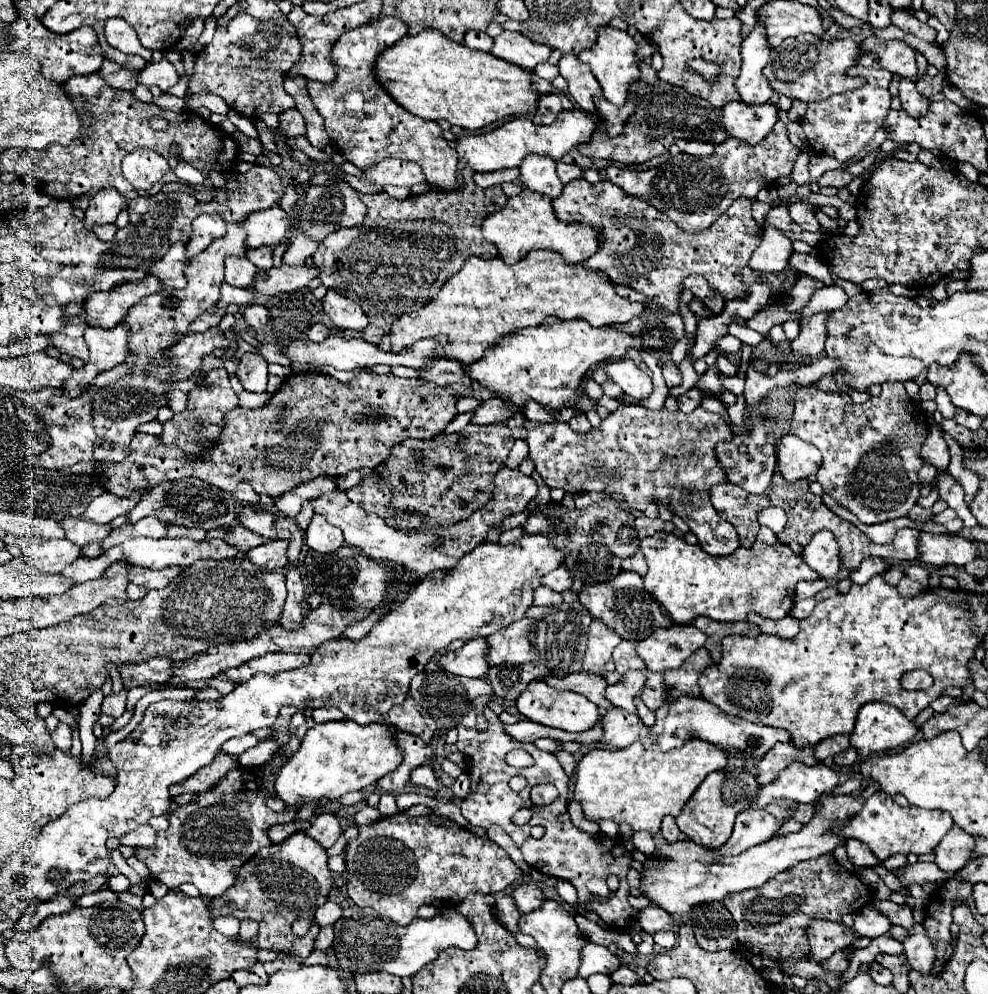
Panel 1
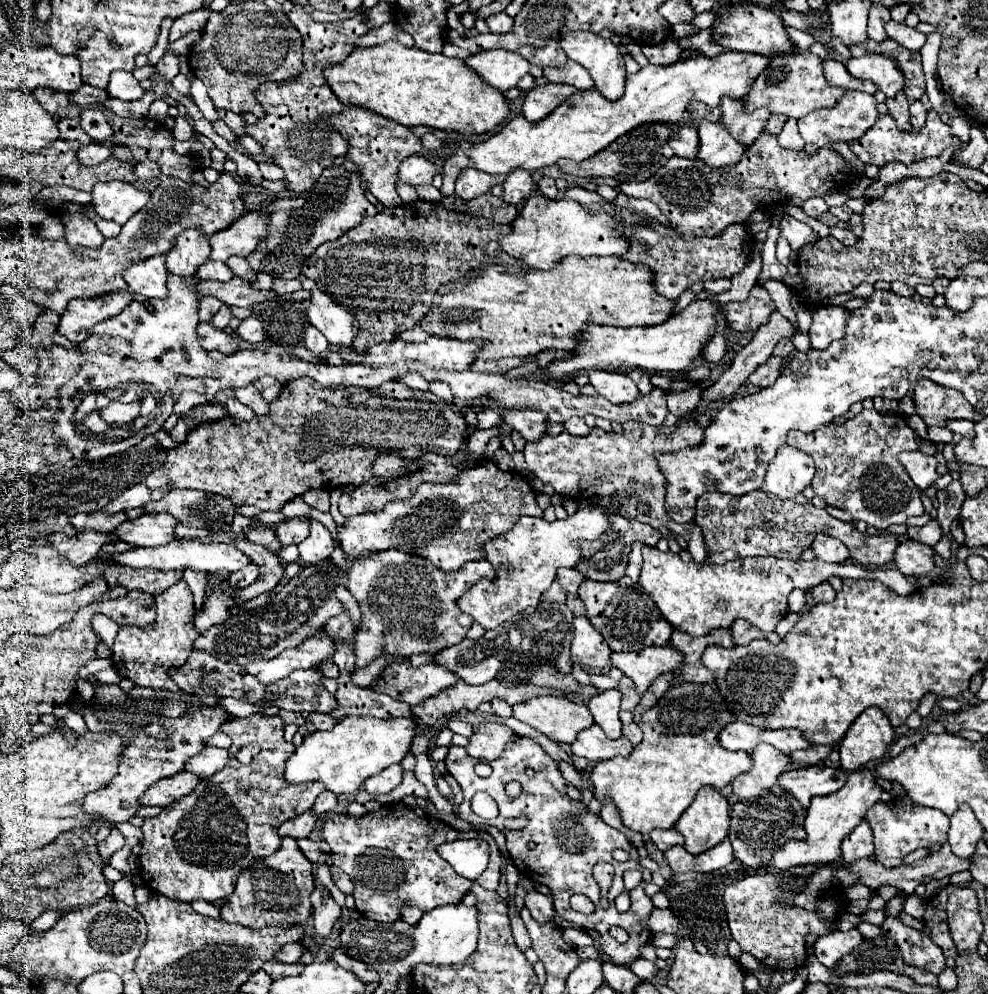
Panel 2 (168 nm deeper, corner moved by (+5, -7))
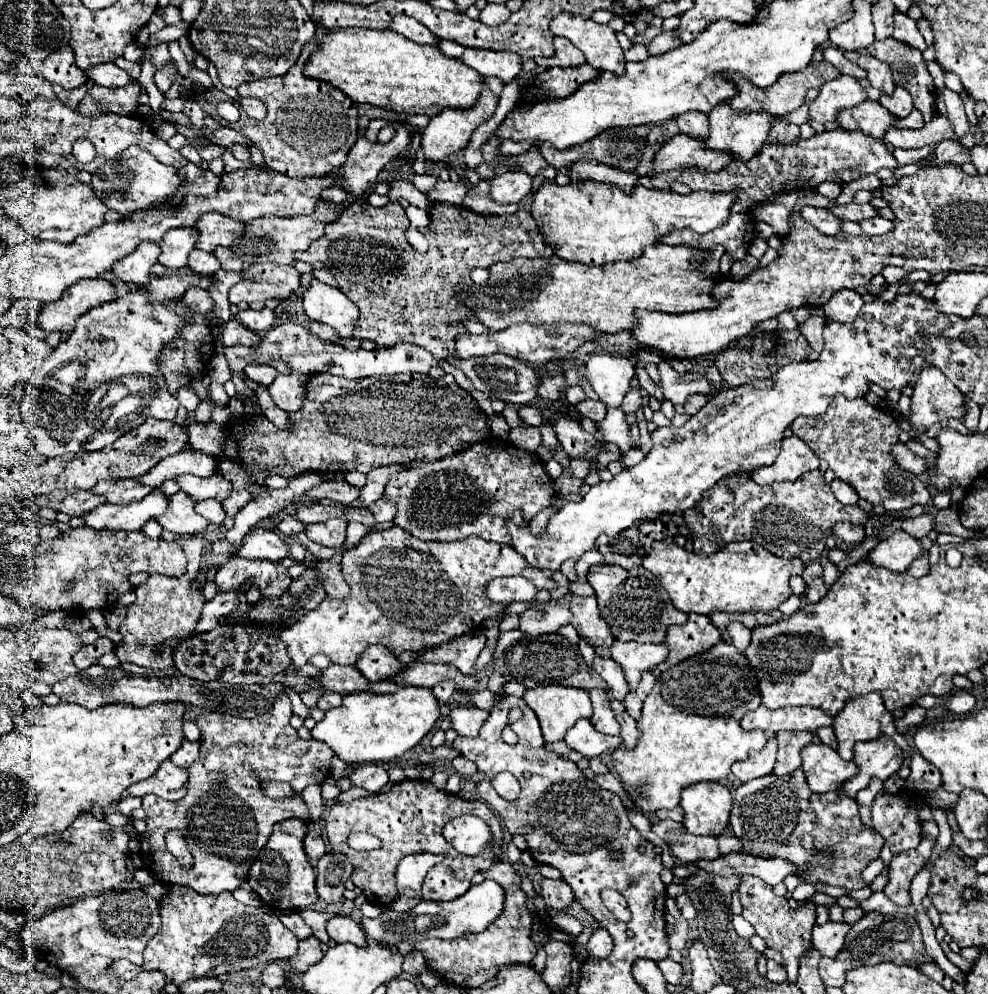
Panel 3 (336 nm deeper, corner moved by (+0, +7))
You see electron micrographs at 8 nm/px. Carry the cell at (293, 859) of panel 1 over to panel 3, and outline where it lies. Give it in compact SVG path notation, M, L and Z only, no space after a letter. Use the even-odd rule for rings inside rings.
M292 818L286 822L278 822L274 826L270 840L260 850L254 866L250 868L248 874L250 888L258 894L262 904L276 914L310 908L318 900L316 886L314 886L314 868L308 860L308 854L304 852L306 832L308 832L308 824L304 820Z

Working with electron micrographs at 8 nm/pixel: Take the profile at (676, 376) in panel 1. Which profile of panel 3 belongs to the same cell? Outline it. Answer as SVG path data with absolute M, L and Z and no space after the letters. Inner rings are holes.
M690 394L690 398L688 398L682 406L676 406L676 412L678 412L678 414L690 414L690 416L692 416L692 414L696 414L706 402L708 402L708 398L706 398L704 394L702 394L702 396L700 396L700 394L694 394L694 396Z

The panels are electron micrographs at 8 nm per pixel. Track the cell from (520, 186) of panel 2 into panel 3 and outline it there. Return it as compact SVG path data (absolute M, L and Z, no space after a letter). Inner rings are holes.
M516 170L516 172L504 172L498 174L490 180L490 194L498 204L512 204L512 202L520 202L522 198L526 198L532 190L532 178L530 174Z

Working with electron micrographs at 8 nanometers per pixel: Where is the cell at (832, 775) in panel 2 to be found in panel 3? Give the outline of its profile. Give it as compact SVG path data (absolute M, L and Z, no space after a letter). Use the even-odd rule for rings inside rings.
M808 744L802 748L802 770L810 790L816 794L836 790L836 786L858 772L854 762L842 760L836 750L824 744Z

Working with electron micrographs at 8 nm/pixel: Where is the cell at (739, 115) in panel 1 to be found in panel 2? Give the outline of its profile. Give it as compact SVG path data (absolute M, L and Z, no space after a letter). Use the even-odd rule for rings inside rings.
M701 122L699 124L699 152L697 152L697 160L705 162L711 168L725 168L725 166L735 166L741 156L743 156L745 148L741 148L741 144L737 144L737 140L733 140L729 136L729 132L725 132L721 128L721 122Z

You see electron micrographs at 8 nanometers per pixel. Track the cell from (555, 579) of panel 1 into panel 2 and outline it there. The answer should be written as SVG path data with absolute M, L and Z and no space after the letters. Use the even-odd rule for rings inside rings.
M561 568L561 572L557 572L557 580L569 594L575 594L585 576L577 568Z

